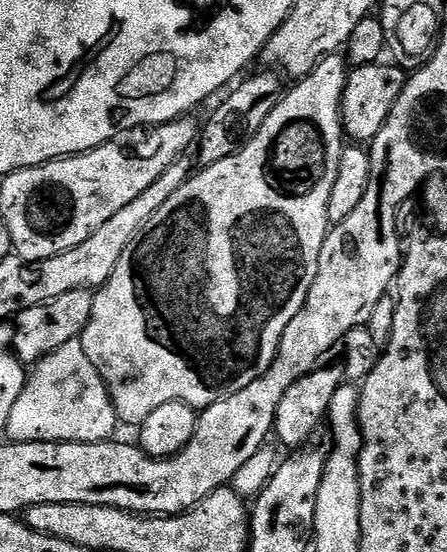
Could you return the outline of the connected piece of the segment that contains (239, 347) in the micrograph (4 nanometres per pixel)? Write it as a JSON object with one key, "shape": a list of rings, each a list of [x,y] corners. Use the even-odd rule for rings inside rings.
{"shape":[[[341,53],[327,54],[322,63],[307,74],[305,78],[295,81],[294,87],[287,89],[281,100],[272,108],[272,116],[264,120],[260,132],[248,140],[248,144],[236,156],[228,156],[228,160],[220,160],[220,164],[199,169],[191,173],[190,179],[164,203],[164,208],[144,224],[144,228],[124,248],[124,256],[120,256],[120,264],[112,272],[112,276],[94,295],[92,316],[88,320],[86,330],[80,339],[84,352],[88,352],[88,360],[106,381],[110,389],[110,399],[114,402],[114,411],[118,413],[119,423],[141,427],[143,420],[152,416],[156,408],[169,402],[187,402],[195,408],[205,408],[248,388],[252,380],[264,376],[268,368],[272,368],[278,359],[280,340],[284,336],[284,328],[292,324],[296,312],[304,308],[304,300],[308,300],[308,292],[316,280],[318,261],[322,245],[332,223],[328,220],[328,196],[332,196],[332,184],[336,184],[336,168],[340,168],[340,156],[344,149],[344,131],[342,129],[342,93],[348,77],[347,59]]]}

